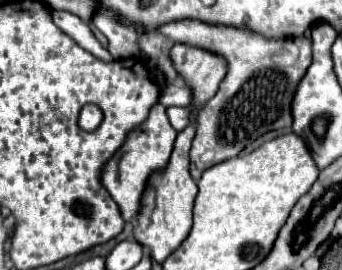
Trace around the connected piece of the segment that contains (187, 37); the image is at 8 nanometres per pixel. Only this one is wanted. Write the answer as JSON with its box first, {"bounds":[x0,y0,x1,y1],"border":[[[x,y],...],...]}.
{"bounds":[162,22,312,180],"border":[[[172,22],[162,26],[164,36],[178,44],[210,50],[226,60],[226,78],[218,92],[198,112],[198,128],[190,152],[190,172],[200,180],[202,172],[228,158],[236,158],[250,142],[270,130],[292,126],[292,100],[298,82],[312,62],[312,44],[306,36],[268,40],[248,30],[228,26],[206,26],[204,22]]]}

